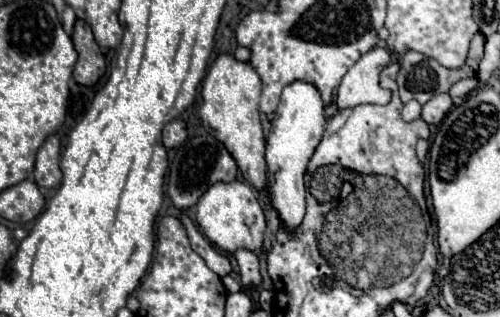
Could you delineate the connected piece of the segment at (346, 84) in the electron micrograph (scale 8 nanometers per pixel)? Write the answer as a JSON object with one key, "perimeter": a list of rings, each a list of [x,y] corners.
{"perimeter":[[[375,47],[367,51],[343,77],[335,105],[337,109],[357,107],[363,103],[377,103],[381,105],[381,87],[379,87],[379,73],[389,65],[391,53],[383,47]]]}

